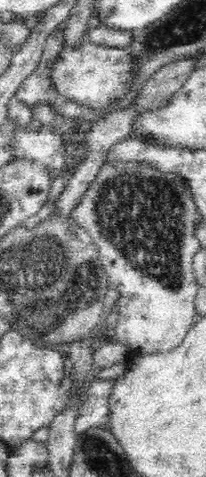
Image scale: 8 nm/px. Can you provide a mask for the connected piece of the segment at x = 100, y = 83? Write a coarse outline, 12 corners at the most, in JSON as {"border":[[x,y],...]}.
{"border":[[94,43],[63,46],[52,86],[97,108],[122,98],[130,53]]}

